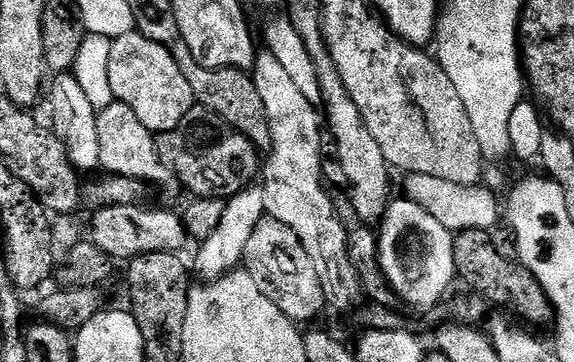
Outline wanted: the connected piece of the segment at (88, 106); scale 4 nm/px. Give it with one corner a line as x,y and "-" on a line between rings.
71,72
55,74
52,85
43,99
35,106
33,117
38,127
50,131
68,148
68,157
77,170
96,171
100,166
101,143
97,133
97,110

